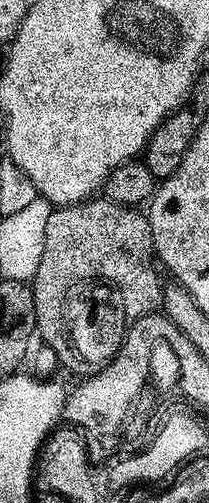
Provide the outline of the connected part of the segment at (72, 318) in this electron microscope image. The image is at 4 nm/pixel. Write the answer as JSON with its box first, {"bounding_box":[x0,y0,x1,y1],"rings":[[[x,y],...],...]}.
{"bounding_box":[31,198,163,378],"rings":[[[90,198],[81,204],[66,204],[52,209],[47,218],[47,235],[43,238],[43,258],[39,258],[39,270],[35,270],[31,281],[33,289],[33,301],[35,302],[35,318],[37,319],[36,335],[41,336],[40,343],[46,348],[50,348],[57,355],[58,365],[62,369],[74,372],[77,378],[93,376],[110,364],[117,357],[117,351],[121,348],[121,343],[125,341],[126,331],[131,323],[141,316],[148,316],[156,313],[161,306],[161,290],[163,287],[162,273],[157,273],[158,265],[155,263],[155,253],[153,250],[153,235],[149,225],[149,217],[144,211],[133,206],[117,204],[113,200],[104,198]]]}

